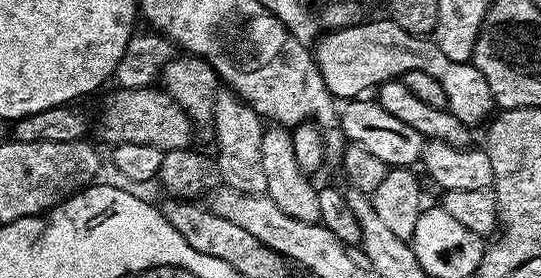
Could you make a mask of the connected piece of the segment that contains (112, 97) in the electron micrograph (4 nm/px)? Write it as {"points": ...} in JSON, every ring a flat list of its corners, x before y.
{"points":[[159,86,112,89,100,107,100,135,108,145,154,145,160,151,182,151,189,146,194,124]]}

